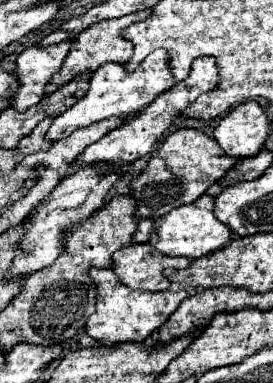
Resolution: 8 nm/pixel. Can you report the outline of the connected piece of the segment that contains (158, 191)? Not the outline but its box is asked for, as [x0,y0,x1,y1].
[129,129,241,217]

